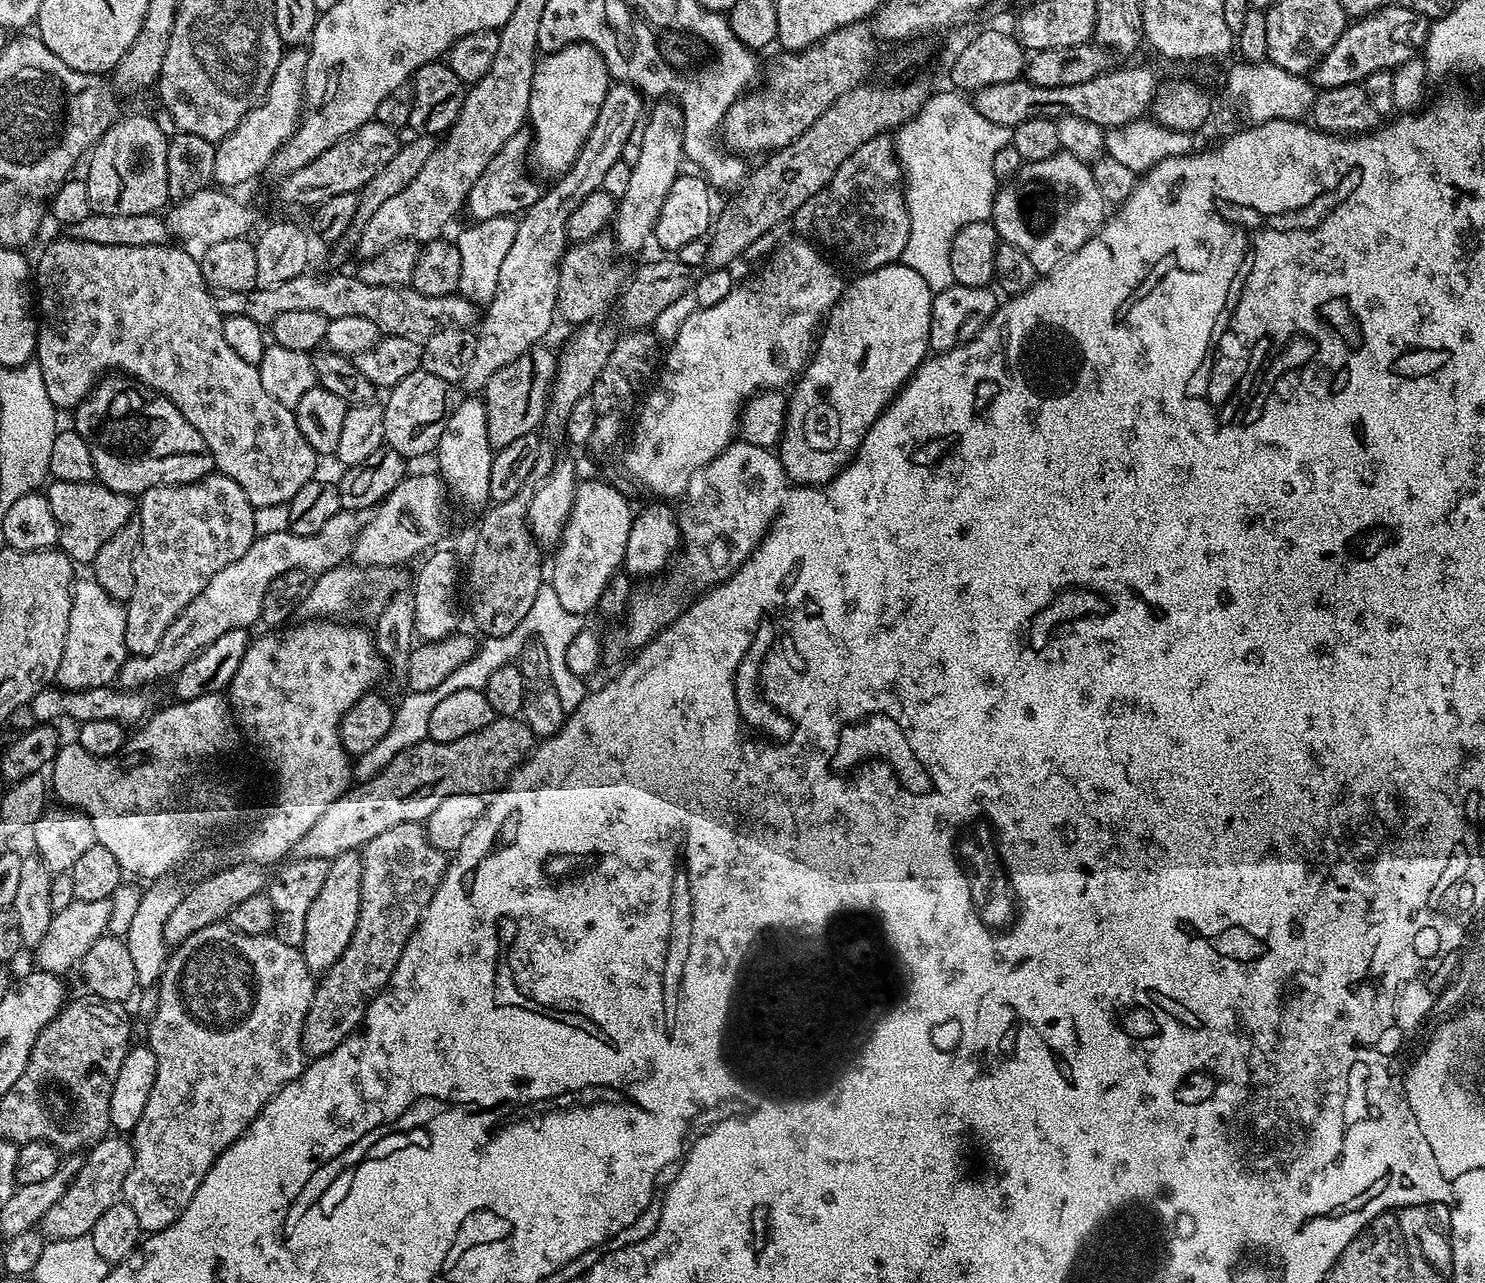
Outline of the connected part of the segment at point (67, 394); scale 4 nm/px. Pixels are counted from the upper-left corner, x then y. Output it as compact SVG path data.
M63 238L56 240L40 256L40 265L35 265L34 280L36 276L36 288L40 291L40 316L38 312L38 331L36 333L36 355L35 363L40 365L42 372L42 382L46 382L46 394L50 394L50 402L57 410L75 409L77 404L87 398L94 385L111 368L121 368L125 372L125 377L133 376L145 389L167 398L178 411L184 415L186 422L198 430L204 439L204 447L212 456L212 463L215 471L221 476L229 476L246 494L246 498L253 508L262 506L278 506L291 502L294 494L306 486L316 475L316 460L318 453L306 442L302 430L298 430L296 413L291 408L282 406L282 402L277 402L271 394L266 394L266 389L262 386L259 367L250 362L242 362L234 350L230 350L230 345L226 342L226 334L222 334L224 317L216 308L213 293L210 291L208 283L202 278L199 259L195 255L183 252L180 248L172 248L171 243L155 244L154 246L98 246L98 242L86 242L85 240L73 240Z

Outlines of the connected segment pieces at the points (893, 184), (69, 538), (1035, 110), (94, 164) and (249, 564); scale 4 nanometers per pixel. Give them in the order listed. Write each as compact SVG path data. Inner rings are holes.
M888 134L875 136L858 146L858 150L838 166L827 186L797 210L795 224L803 239L819 246L825 253L833 252L828 254L837 261L853 264L856 270L897 263L910 238L910 214L906 176L893 137Z
M52 480L47 485L46 495L50 502L50 514L54 514L54 522L58 526L59 551L67 554L77 565L91 565L93 558L126 526L126 522L134 514L133 497L115 492L99 482L62 482Z
M1136 64L1133 68L1112 68L1103 72L1101 76L1095 76L1090 82L1078 82L1074 86L1034 86L1026 78L994 82L994 86L978 90L970 102L976 107L978 114L982 114L982 118L990 118L990 122L998 122L998 126L1011 129L1017 128L1030 118L1077 116L1107 130L1122 126L1131 120L1141 119L1151 109L1157 91L1155 74L1150 69Z
M123 116L104 132L87 161L90 206L93 212L102 214L159 213L169 203L166 170L169 137L148 116Z
M341 510L338 514L334 514L334 518L330 518L330 522L326 522L326 526L322 526L322 530L318 530L318 534L299 536L287 531L257 536L256 541L250 546L250 550L246 550L246 554L242 554L242 558L238 558L238 562L230 562L230 566L218 570L218 574L214 574L214 578L210 578L210 582L206 582L206 590L202 590L202 594L193 598L190 606L186 606L186 610L182 610L182 614L178 614L178 618L169 626L166 634L162 634L162 642L158 642L158 650L145 656L129 655L123 666L120 667L119 687L124 690L144 690L147 689L147 684L156 684L159 680L166 679L167 676L168 679L175 677L176 672L182 670L182 666L186 666L186 662L190 662L190 658L194 658L199 652L206 650L206 646L210 646L210 642L214 642L214 638L222 638L222 634L226 634L226 630L251 629L252 623L255 625L260 619L266 590L270 586L270 582L274 582L276 576L299 568L304 568L313 574L319 574L331 568L339 568L342 562L351 557L355 540L366 526L369 517L368 512Z

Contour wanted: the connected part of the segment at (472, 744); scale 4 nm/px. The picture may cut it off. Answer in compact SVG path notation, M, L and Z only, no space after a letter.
M496 716L490 726L458 742L443 744L424 740L402 750L370 782L349 787L326 806L326 814L302 834L294 852L299 858L322 858L332 861L344 852L363 849L370 838L378 838L390 826L414 824L427 820L450 794L484 796L504 787L517 766L534 747L530 726L516 716Z

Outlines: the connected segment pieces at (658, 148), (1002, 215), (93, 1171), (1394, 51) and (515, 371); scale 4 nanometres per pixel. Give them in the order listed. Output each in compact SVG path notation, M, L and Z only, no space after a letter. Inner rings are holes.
M664 98L653 103L646 116L646 139L638 162L632 165L630 187L626 194L618 197L616 219L614 221L614 244L624 252L640 252L653 239L658 214L662 214L662 202L670 194L670 186L682 174L680 163L685 163L684 155L684 111L675 99ZM652 112L652 113L651 113Z
M1063 150L1042 162L1025 162L1014 178L997 187L992 203L992 224L1003 243L1018 246L1034 262L1037 273L1047 274L1100 231L1106 205L1098 194L1091 167Z
M109 1134L91 1145L82 1170L72 1180L72 1184L50 1210L46 1210L38 1228L45 1241L82 1238L91 1233L94 1222L102 1218L110 1206L121 1199L126 1174L132 1169L132 1145L127 1139L116 1134Z
M1386 6L1376 12L1367 12L1365 16L1353 19L1345 27L1343 34L1330 46L1328 53L1322 57L1310 73L1310 79L1317 89L1333 88L1334 86L1346 86L1347 84L1360 84L1370 74L1385 70L1395 70L1401 64L1413 59L1418 50L1423 49L1430 24L1425 17L1418 15L1414 10L1402 6Z
M537 346L526 356L520 356L514 362L502 366L486 382L482 390L484 409L486 410L486 434L493 449L510 446L517 438L533 435L541 427L546 403L546 388L536 384L536 372L555 373L557 353L545 346Z

